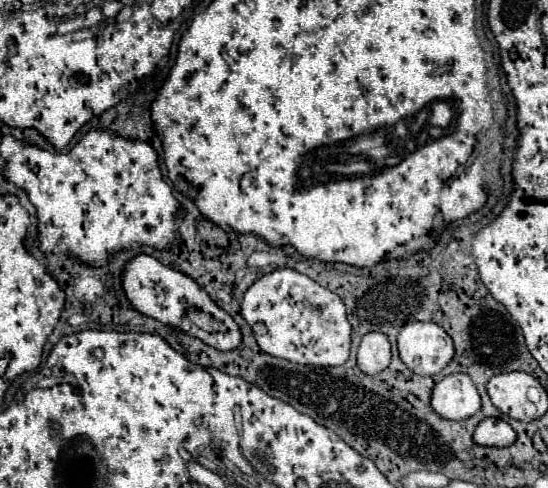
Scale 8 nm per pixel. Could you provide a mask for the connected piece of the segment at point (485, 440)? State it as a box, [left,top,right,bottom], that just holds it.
[473,417,515,447]

